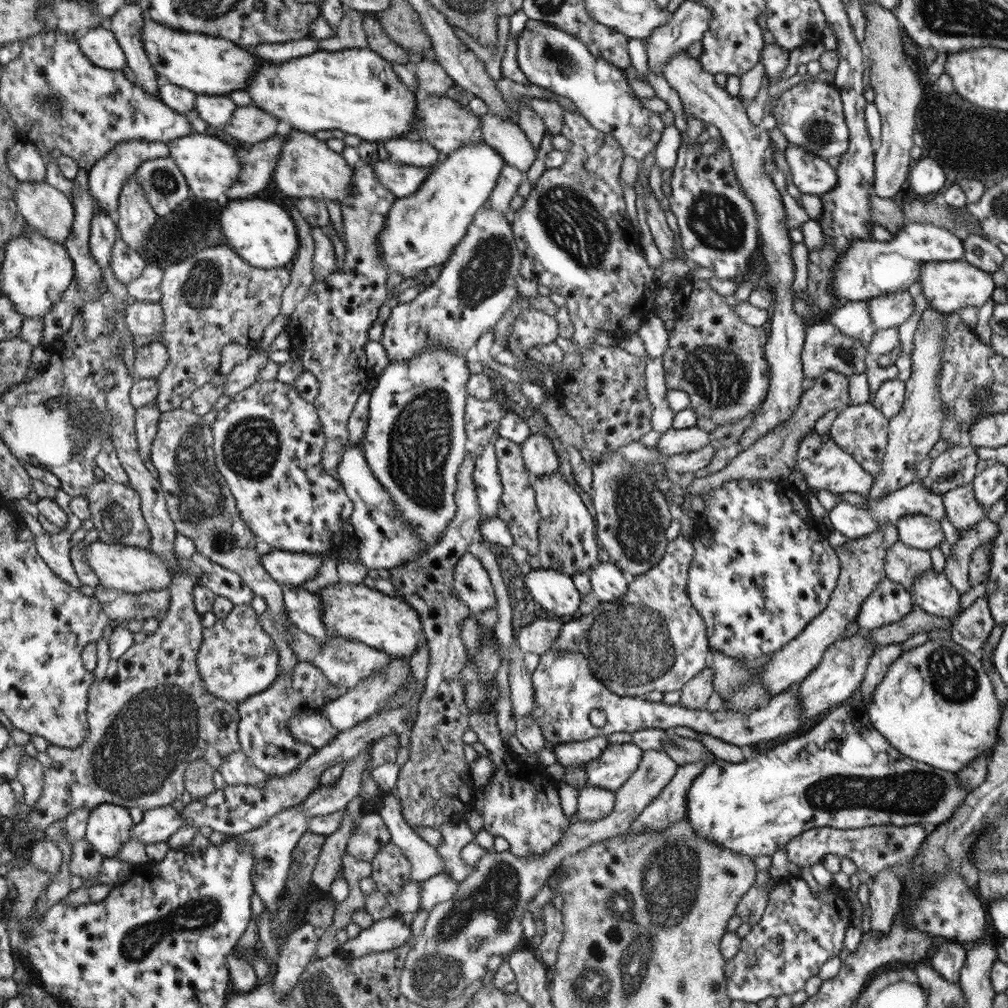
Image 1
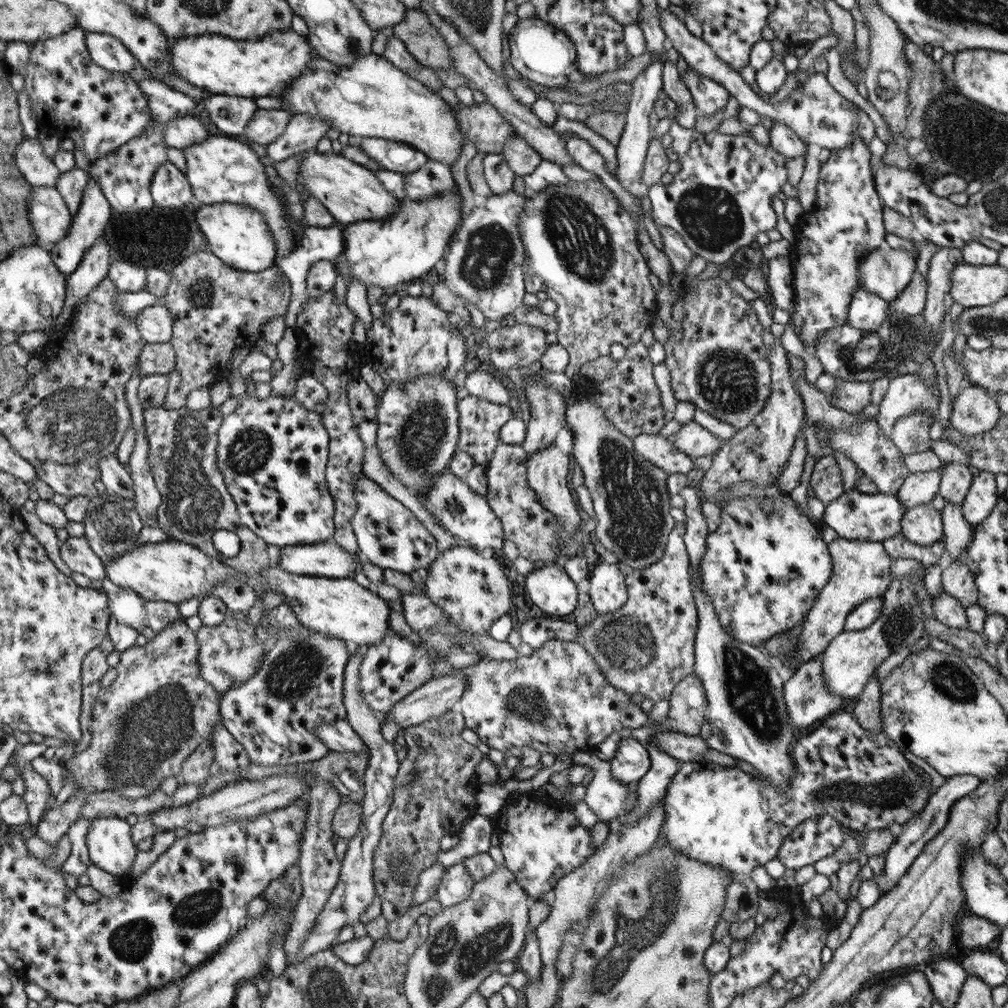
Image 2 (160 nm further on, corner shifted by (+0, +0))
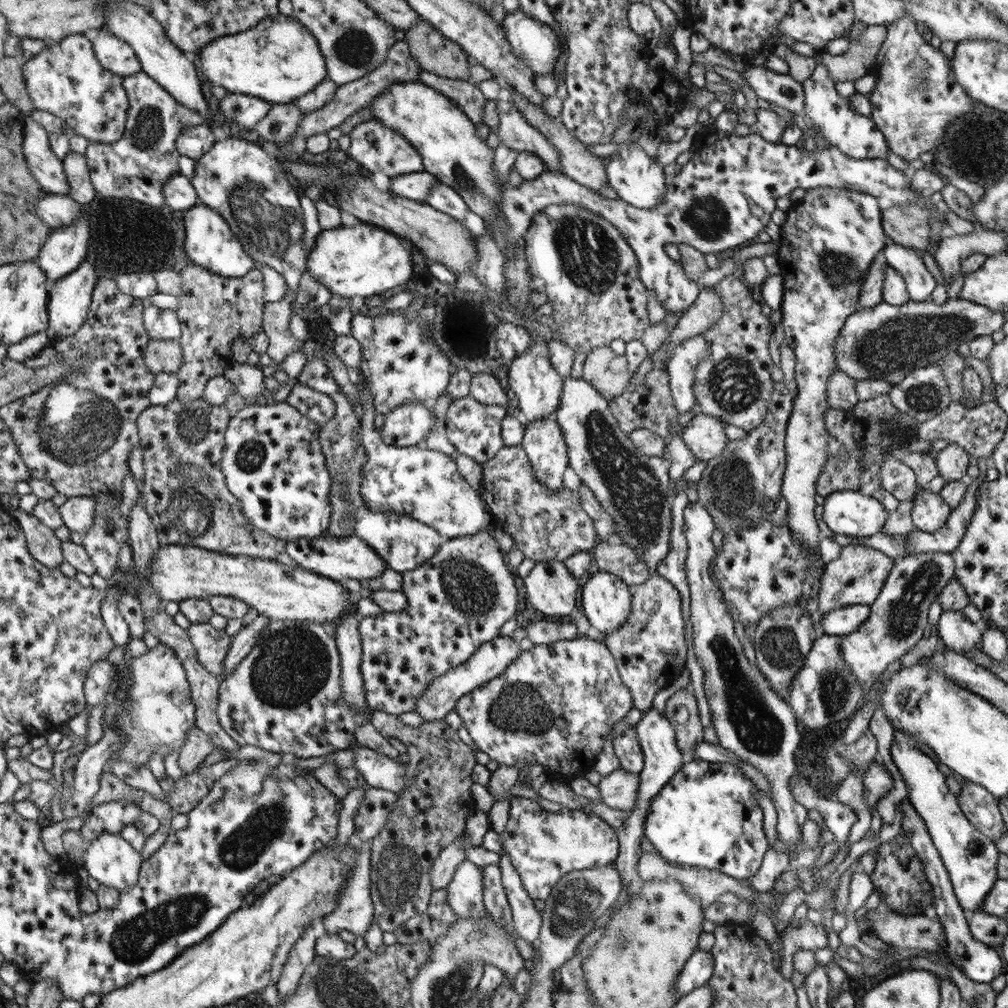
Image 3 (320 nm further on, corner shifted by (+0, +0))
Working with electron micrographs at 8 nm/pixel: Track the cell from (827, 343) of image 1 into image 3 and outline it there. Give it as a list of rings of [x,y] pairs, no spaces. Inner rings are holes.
[[[948,298],[943,305],[936,305],[932,300],[926,299],[922,302],[908,301],[902,306],[892,306],[883,300],[874,308],[859,308],[845,320],[844,327],[834,343],[837,368],[857,381],[878,378],[889,383],[899,383],[914,369],[934,365],[949,352],[957,350],[961,344],[968,344],[978,336],[988,336],[1002,330],[1004,323],[1004,312],[994,312],[981,304],[974,304],[962,298]]]

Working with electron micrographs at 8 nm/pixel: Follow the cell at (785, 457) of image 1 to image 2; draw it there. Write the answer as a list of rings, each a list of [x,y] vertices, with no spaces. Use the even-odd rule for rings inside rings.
[[[841,381],[839,390],[829,394],[828,399],[834,408],[857,414],[871,402],[871,389],[868,381]]]

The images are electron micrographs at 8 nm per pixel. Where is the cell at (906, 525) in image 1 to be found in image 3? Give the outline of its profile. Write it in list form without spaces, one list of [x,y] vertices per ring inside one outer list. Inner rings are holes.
[[[929,490],[918,491],[913,498],[911,517],[916,529],[934,532],[944,526],[951,513],[951,506],[940,494]]]

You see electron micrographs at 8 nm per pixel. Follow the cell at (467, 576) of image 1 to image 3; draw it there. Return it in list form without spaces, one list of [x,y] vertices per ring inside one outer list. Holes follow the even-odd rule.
[[[482,529],[480,533],[473,534],[472,536],[444,539],[432,559],[417,566],[416,569],[401,572],[401,591],[406,595],[407,605],[398,612],[383,611],[383,613],[374,617],[365,617],[358,627],[362,647],[362,666],[360,666],[360,671],[362,671],[362,681],[364,681],[368,708],[373,711],[384,712],[396,716],[402,713],[416,711],[417,701],[422,697],[422,694],[424,694],[424,690],[428,689],[439,677],[447,674],[451,669],[463,665],[477,652],[480,646],[485,644],[485,642],[492,641],[493,638],[501,636],[502,625],[507,620],[512,619],[514,612],[516,612],[516,604],[518,604],[516,586],[514,586],[514,576],[512,576],[512,572],[508,570],[502,553],[503,552],[498,550],[498,543],[494,540],[493,535]]]

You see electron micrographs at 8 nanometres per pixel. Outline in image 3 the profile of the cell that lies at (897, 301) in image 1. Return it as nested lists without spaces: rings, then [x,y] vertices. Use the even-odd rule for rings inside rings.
[[[894,243],[890,246],[886,245],[882,254],[890,267],[894,267],[905,280],[910,301],[930,300],[930,294],[932,294],[937,282],[928,272],[928,268],[926,268],[918,251]]]

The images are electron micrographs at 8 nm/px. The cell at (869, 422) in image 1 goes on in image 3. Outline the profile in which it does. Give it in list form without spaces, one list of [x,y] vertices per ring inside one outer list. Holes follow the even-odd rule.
[[[887,450],[883,456],[878,477],[881,479],[880,488],[887,490],[899,501],[913,500],[915,497],[917,490],[915,473],[910,466],[893,456],[891,450]]]

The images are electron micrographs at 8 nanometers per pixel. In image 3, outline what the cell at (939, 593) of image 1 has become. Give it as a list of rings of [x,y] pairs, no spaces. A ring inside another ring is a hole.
[[[942,611],[937,623],[939,636],[948,649],[964,654],[981,644],[984,627],[966,618],[963,611]]]

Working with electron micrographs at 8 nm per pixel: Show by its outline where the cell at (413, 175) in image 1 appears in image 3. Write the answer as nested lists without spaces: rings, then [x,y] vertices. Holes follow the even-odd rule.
[[[437,177],[432,189],[426,196],[428,199],[424,201],[425,204],[448,214],[462,224],[465,223],[469,207],[464,203],[464,199],[458,195],[458,192],[452,190],[450,186],[444,185]]]

